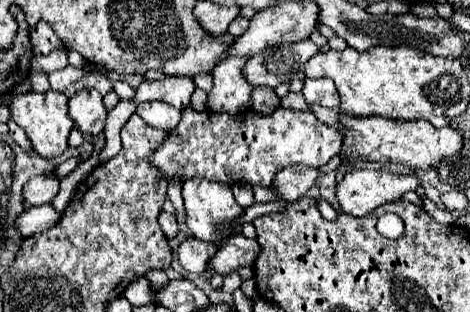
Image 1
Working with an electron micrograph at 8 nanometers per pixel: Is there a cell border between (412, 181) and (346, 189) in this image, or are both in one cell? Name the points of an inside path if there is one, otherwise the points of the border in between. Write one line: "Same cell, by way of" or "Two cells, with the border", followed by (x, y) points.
Same cell, by way of (402, 186), (371, 193), (360, 187)

